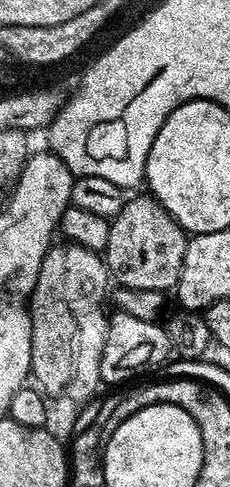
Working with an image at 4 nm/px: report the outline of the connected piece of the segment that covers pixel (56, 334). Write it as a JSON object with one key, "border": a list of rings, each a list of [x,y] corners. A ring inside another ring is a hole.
{"border":[[[53,245],[48,251],[32,290],[31,377],[49,399],[81,404],[87,398],[94,397],[96,389],[102,386],[100,357],[104,351],[109,320],[109,315],[104,314],[104,298],[106,302],[110,275],[97,251],[63,245]]]}

